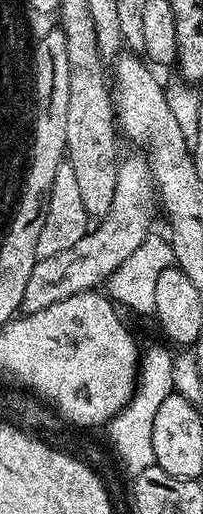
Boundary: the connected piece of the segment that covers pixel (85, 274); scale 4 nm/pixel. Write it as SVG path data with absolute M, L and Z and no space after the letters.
M141 153L138 154L119 161L112 208L95 225L98 227L95 230L94 227L87 229L85 236L72 248L56 252L55 256L41 258L33 266L22 301L25 313L43 311L60 300L68 300L68 296L97 291L152 234L150 225L154 222L154 206L156 210L156 185L154 175L150 173L149 161Z

